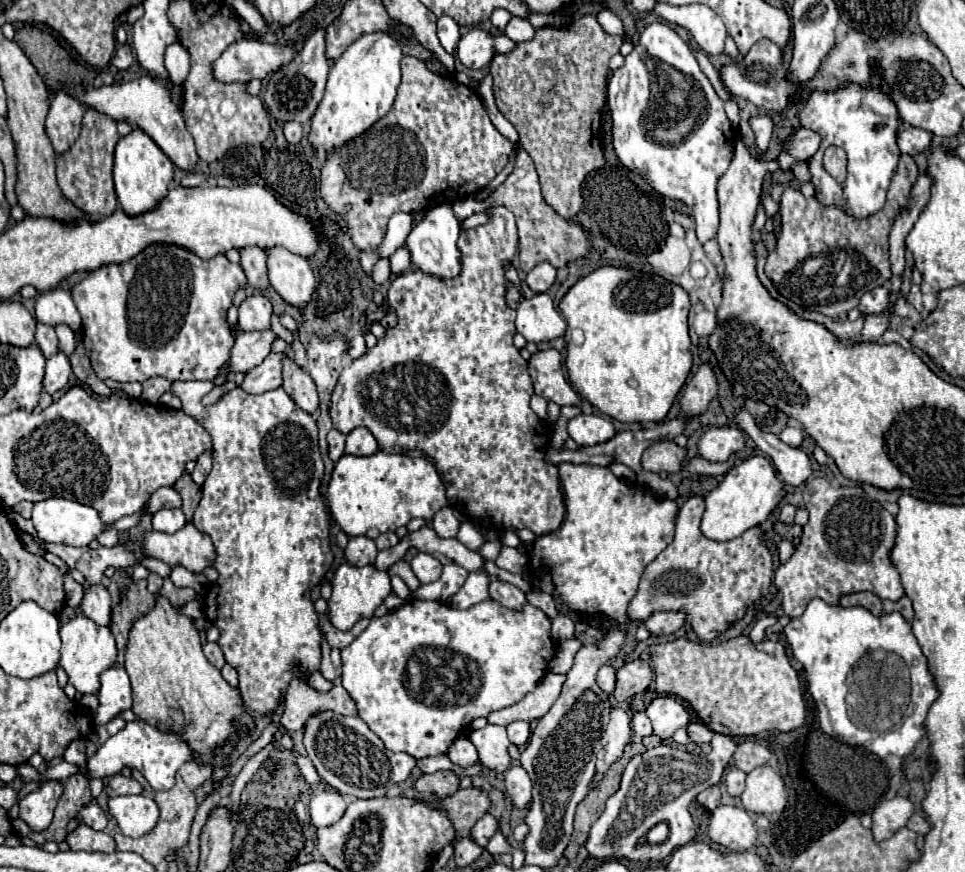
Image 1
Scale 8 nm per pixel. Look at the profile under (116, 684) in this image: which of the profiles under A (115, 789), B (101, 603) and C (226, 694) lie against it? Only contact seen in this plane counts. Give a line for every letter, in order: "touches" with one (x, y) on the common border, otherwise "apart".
A: apart
B: apart
C: touches (130, 685)

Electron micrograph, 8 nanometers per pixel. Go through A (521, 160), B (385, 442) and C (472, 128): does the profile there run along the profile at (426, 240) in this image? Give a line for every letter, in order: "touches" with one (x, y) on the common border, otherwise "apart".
A: touches (454, 212)
B: touches (448, 278)
C: touches (437, 204)

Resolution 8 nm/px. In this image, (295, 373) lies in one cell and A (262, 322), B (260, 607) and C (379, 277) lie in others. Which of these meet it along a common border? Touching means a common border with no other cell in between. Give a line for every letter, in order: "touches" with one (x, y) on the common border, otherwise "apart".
A: apart
B: touches (294, 401)
C: apart

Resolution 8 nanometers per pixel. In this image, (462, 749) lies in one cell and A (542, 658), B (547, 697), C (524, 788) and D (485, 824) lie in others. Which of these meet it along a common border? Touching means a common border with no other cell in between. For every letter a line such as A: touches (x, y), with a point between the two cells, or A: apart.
A: touches (453, 743)
B: apart
C: apart
D: apart

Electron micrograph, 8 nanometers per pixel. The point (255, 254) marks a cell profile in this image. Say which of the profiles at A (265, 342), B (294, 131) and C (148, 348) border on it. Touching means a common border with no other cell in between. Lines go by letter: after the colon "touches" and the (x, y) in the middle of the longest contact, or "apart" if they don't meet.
A: apart
B: apart
C: touches (244, 272)

